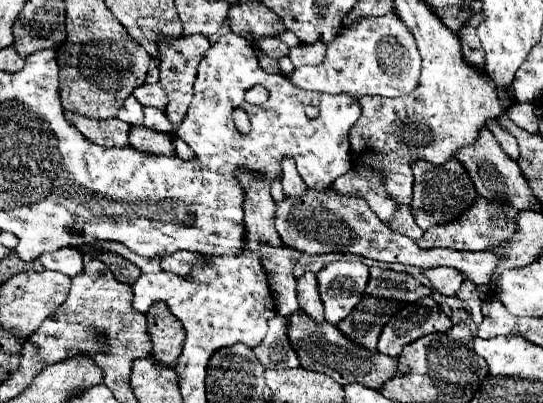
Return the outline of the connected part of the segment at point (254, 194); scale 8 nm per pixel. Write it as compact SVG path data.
M237 170L235 178L239 180L245 192L243 210L247 228L247 248L259 254L259 240L267 240L267 244L283 244L273 226L275 202L269 194L269 182L255 178L247 170Z

